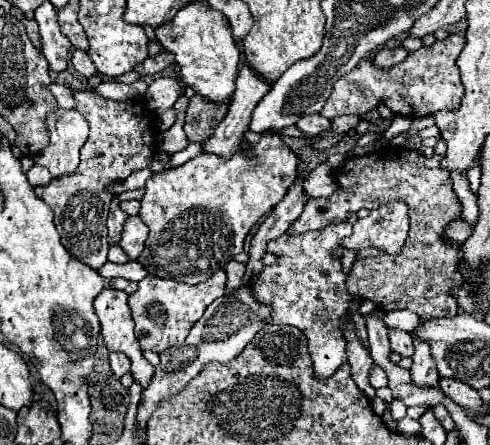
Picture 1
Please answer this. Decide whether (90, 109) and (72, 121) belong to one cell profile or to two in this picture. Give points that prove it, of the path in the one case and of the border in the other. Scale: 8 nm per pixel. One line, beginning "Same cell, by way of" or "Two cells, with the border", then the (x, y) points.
Two cells, with the border (53, 178), (64, 177), (76, 172), (80, 163), (80, 148), (89, 136), (89, 126), (86, 119), (75, 109)

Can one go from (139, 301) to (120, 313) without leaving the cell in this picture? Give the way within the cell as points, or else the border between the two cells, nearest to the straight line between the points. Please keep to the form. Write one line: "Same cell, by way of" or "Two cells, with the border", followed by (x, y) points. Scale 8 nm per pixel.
Two cells, with the border (129, 295), (128, 306), (130, 307), (131, 315), (135, 324), (135, 335), (138, 339), (140, 348), (143, 351)

